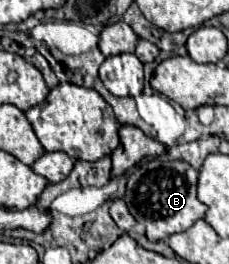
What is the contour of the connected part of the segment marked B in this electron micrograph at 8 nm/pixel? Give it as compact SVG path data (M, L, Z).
M145 158L139 162L129 174L125 202L131 216L147 228L147 238L151 242L191 228L207 212L207 206L197 198L197 170L183 160Z

